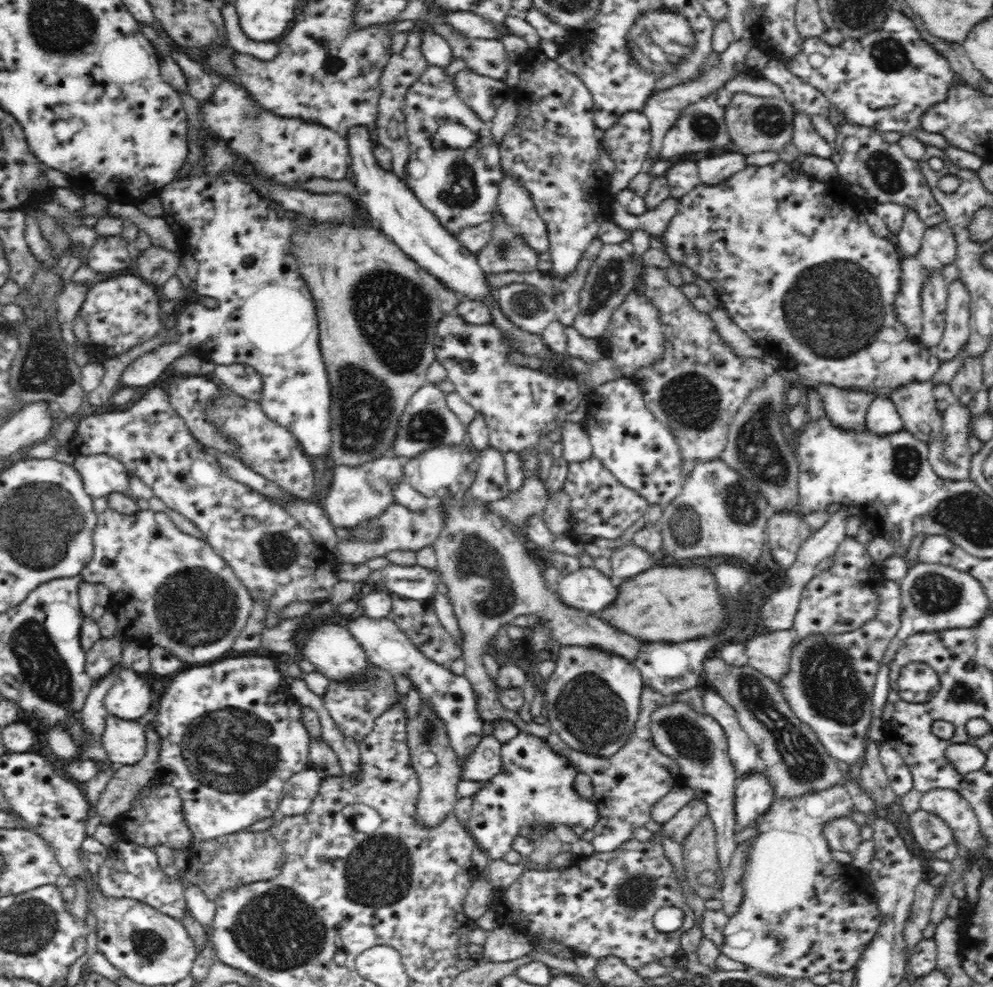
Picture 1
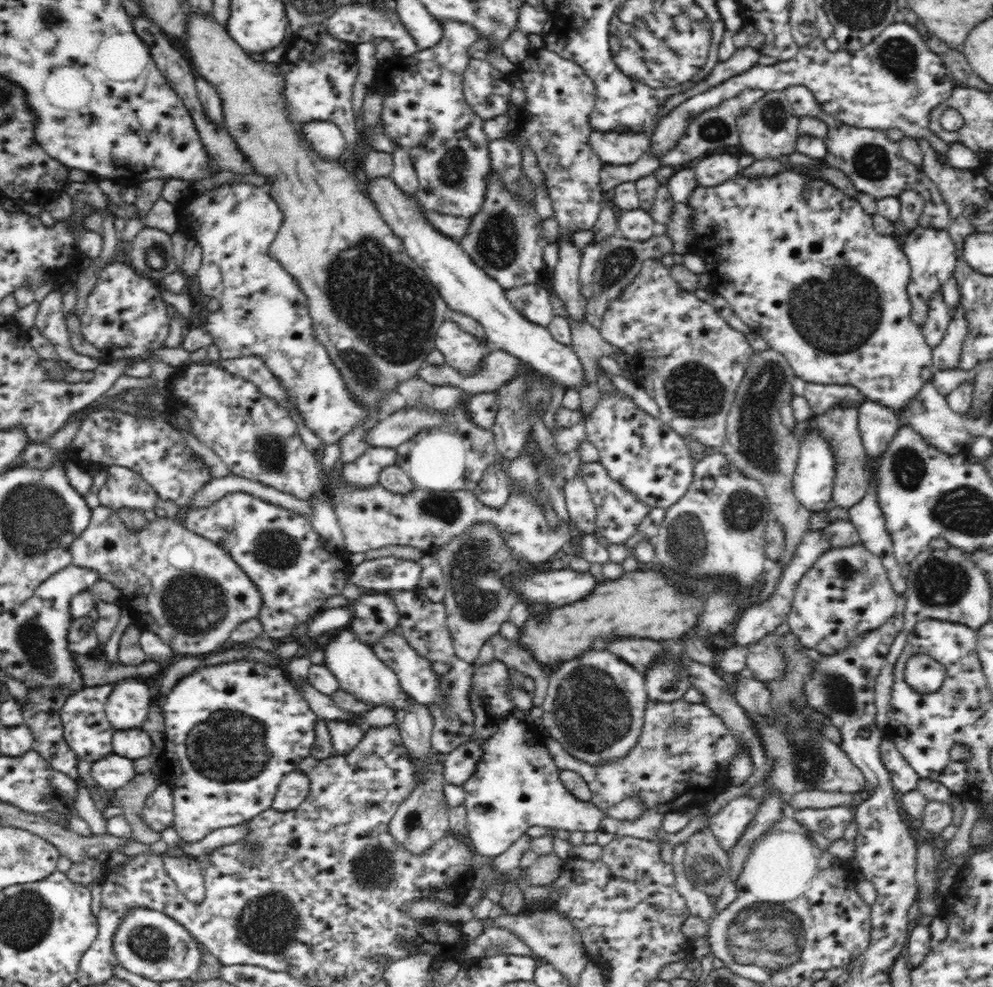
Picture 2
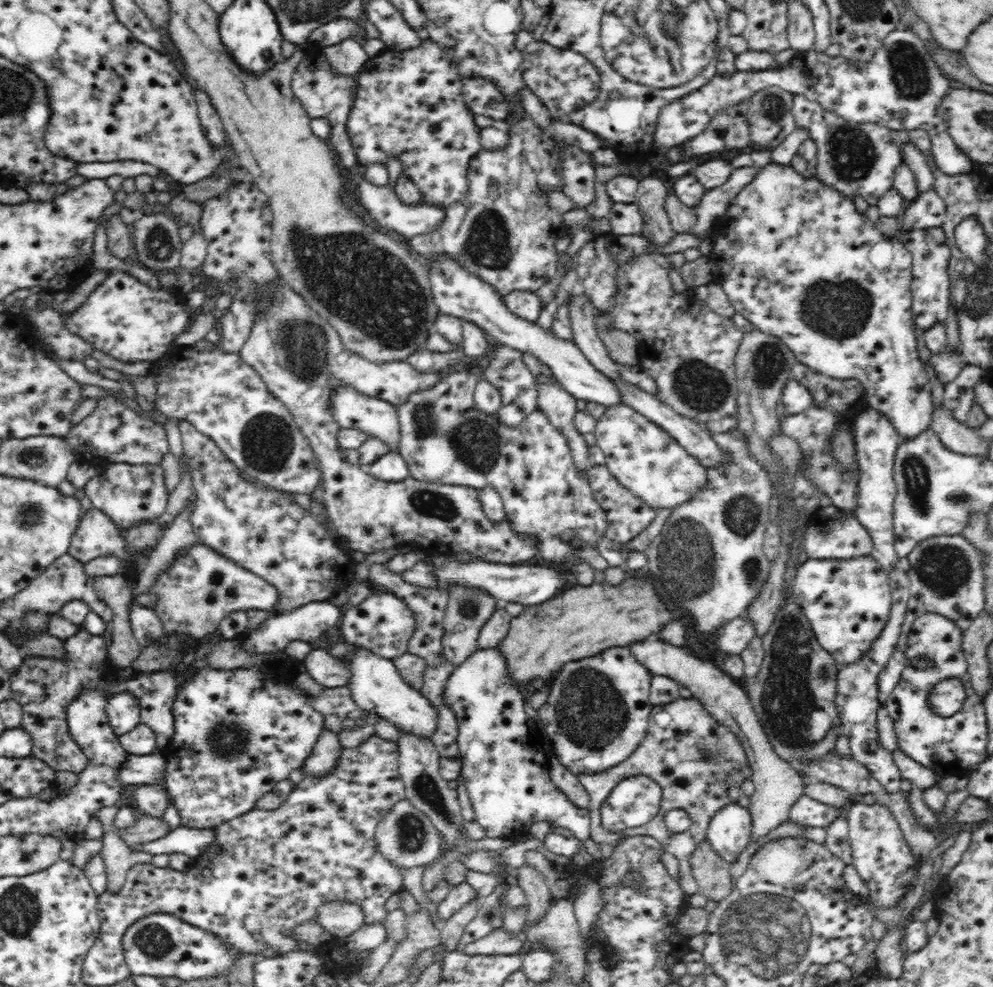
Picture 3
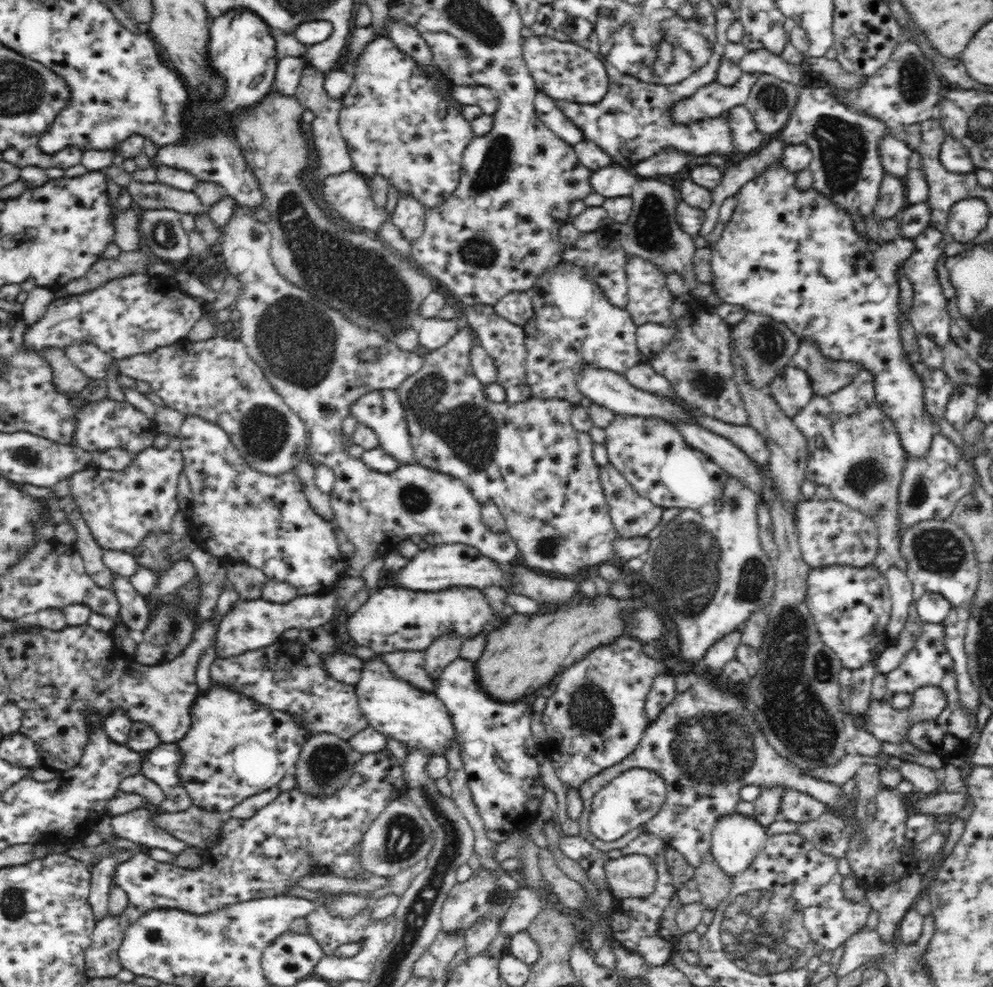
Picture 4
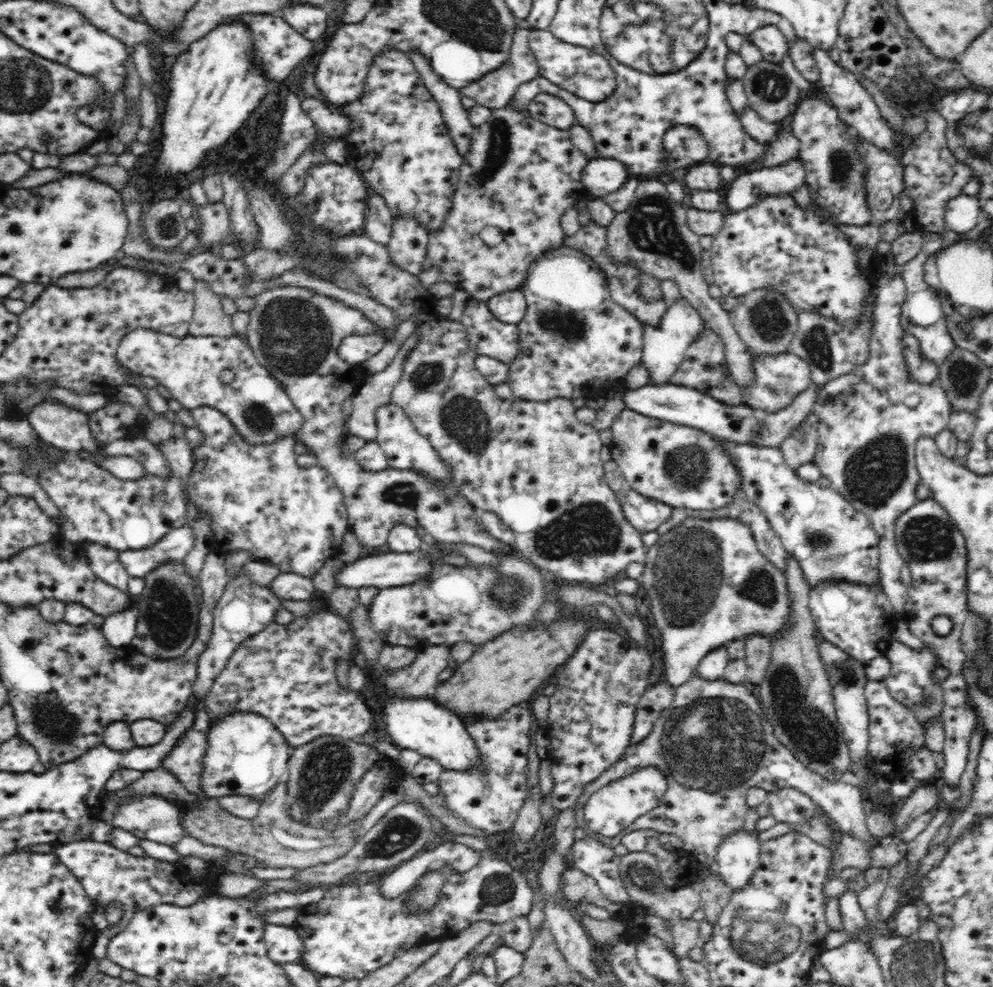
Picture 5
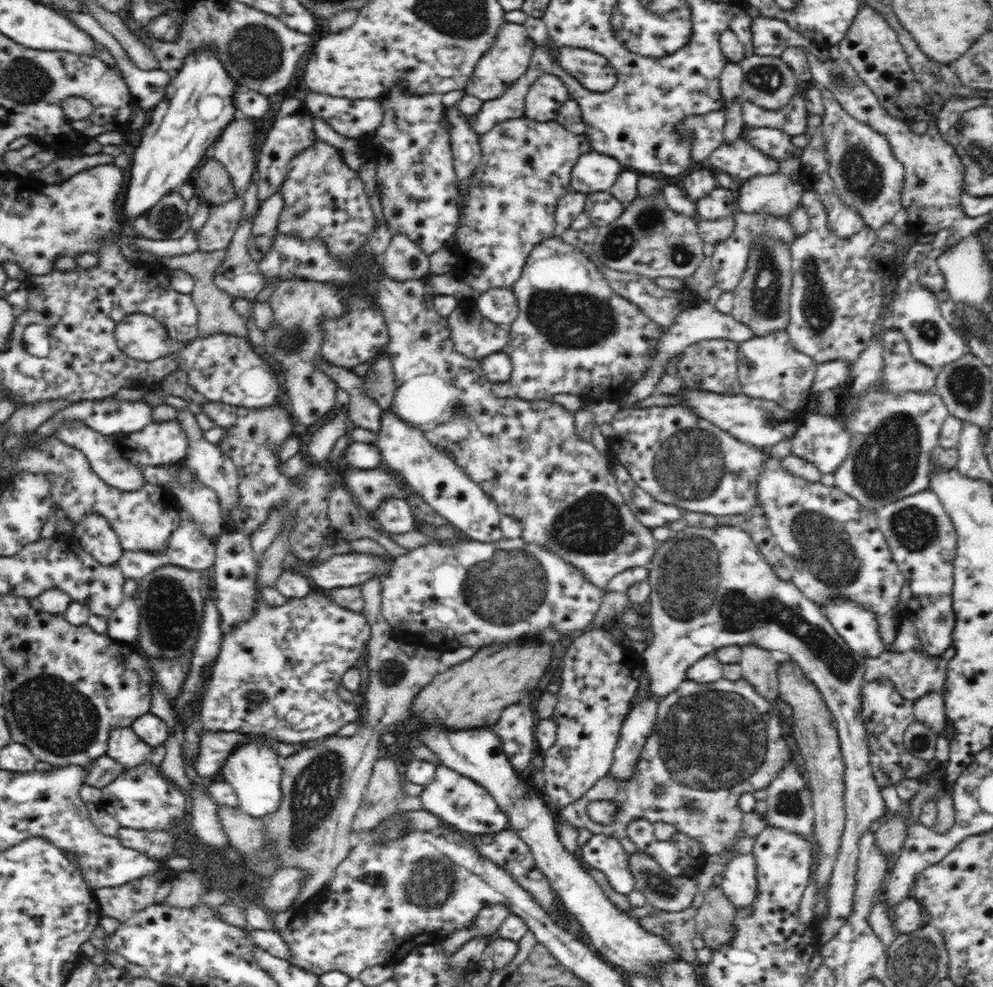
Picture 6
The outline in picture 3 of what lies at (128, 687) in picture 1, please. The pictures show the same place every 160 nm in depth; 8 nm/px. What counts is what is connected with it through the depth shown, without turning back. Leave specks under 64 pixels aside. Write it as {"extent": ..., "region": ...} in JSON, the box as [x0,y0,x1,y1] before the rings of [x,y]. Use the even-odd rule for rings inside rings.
{"extent":[105,692,141,736],"region":[[[120,692],[114,694],[112,698],[107,698],[105,711],[108,715],[108,723],[118,736],[130,732],[141,723],[138,702],[129,692]]]}

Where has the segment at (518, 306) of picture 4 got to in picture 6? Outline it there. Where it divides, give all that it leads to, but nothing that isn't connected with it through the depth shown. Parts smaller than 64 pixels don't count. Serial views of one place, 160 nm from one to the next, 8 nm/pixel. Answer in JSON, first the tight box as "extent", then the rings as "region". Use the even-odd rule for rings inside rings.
{"extent":[475,289,519,327],"region":[[[510,289],[487,290],[475,299],[475,305],[485,319],[505,327],[516,320],[519,312],[516,295]]]}

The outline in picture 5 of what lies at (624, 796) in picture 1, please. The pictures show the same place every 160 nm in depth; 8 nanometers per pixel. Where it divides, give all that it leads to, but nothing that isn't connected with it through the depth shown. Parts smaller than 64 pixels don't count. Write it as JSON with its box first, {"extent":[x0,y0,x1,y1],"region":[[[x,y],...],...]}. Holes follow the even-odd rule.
{"extent":[572,673,907,868],"region":[[[694,673],[688,682],[675,687],[674,693],[674,701],[660,714],[652,732],[644,740],[628,746],[622,759],[583,788],[572,809],[576,813],[578,827],[585,830],[587,837],[613,849],[621,843],[624,835],[634,830],[666,832],[678,836],[684,842],[682,850],[691,854],[701,866],[713,866],[715,852],[723,838],[743,828],[749,808],[746,791],[751,786],[763,788],[768,793],[790,787],[807,794],[817,804],[820,813],[841,830],[840,835],[856,836],[871,844],[870,866],[890,868],[905,858],[907,842],[899,836],[874,838],[868,833],[866,819],[869,811],[862,789],[849,778],[828,781],[804,766],[775,737],[774,727],[762,714],[762,706],[750,692],[748,683],[732,683],[723,678],[706,680]],[[649,766],[669,776],[668,788],[660,804],[636,818],[614,838],[589,830],[583,816],[584,805],[590,796],[608,783]]]}

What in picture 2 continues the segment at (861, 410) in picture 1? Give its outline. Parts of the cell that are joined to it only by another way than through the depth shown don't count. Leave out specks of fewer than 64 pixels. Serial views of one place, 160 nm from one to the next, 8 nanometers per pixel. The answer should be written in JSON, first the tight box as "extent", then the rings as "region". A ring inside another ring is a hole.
{"extent":[818,405,869,508],"region":[[[852,405],[836,406],[826,411],[826,414],[818,415],[818,429],[828,443],[830,443],[833,456],[836,456],[836,478],[834,478],[834,489],[832,499],[842,508],[852,508],[854,504],[864,499],[869,488],[865,462],[868,460],[866,450],[862,444],[859,432],[858,407]]]}

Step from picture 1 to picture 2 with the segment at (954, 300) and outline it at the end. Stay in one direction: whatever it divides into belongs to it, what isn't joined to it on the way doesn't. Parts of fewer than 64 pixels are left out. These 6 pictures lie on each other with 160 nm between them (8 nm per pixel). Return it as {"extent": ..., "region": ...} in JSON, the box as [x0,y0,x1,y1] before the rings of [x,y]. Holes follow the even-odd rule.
{"extent":[932,303,968,370],"region":[[[958,303],[953,310],[944,338],[932,349],[932,364],[935,370],[957,368],[966,334],[968,334],[968,323],[964,307]]]}

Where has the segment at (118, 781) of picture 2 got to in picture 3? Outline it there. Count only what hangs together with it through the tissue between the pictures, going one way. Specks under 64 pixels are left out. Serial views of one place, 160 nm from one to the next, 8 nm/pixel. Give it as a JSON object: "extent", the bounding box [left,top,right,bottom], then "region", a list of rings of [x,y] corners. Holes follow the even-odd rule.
{"extent":[117,749,166,788],"region":[[[159,749],[146,755],[131,754],[125,758],[124,764],[119,768],[117,779],[122,788],[137,784],[163,786],[165,770],[166,761]]]}

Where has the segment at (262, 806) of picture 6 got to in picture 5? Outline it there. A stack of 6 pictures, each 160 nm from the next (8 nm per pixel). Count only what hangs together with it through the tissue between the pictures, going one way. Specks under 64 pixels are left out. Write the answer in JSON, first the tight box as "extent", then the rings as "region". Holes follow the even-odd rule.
{"extent":[201,711,291,801],"region":[[[248,711],[224,715],[222,721],[209,724],[201,770],[201,794],[210,799],[236,794],[262,801],[280,781],[286,782],[291,750],[284,735],[264,715]]]}

